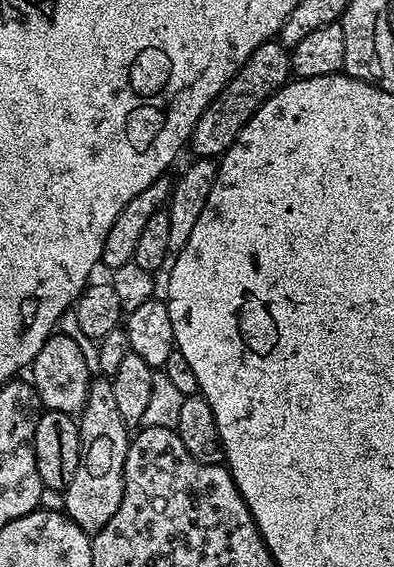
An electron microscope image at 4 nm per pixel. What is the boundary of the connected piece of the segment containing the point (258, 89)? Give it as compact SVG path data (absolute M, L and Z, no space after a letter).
M276 39L261 44L247 58L247 62L237 71L236 76L223 86L223 90L203 110L199 122L195 122L192 134L189 135L188 147L193 148L197 158L220 158L235 142L239 130L259 110L259 106L273 93L278 92L291 79L291 52Z

